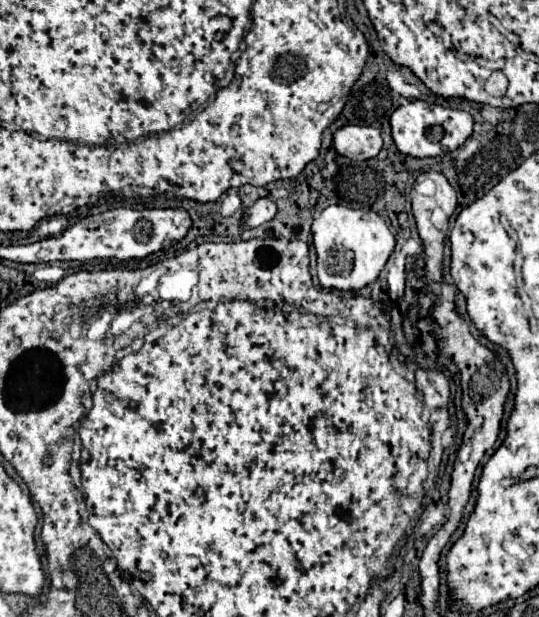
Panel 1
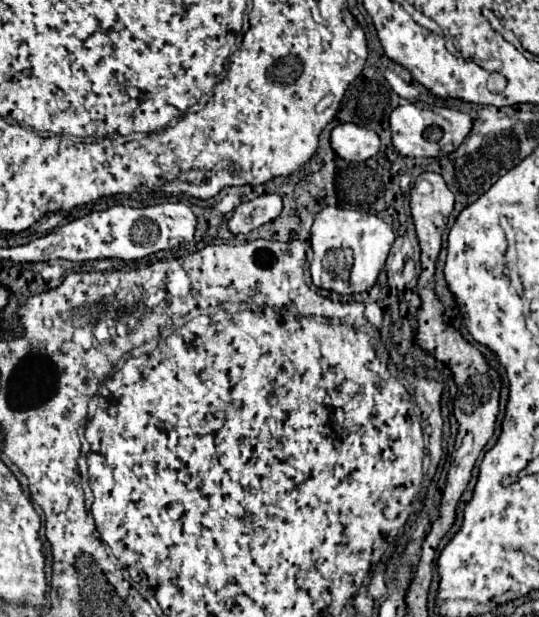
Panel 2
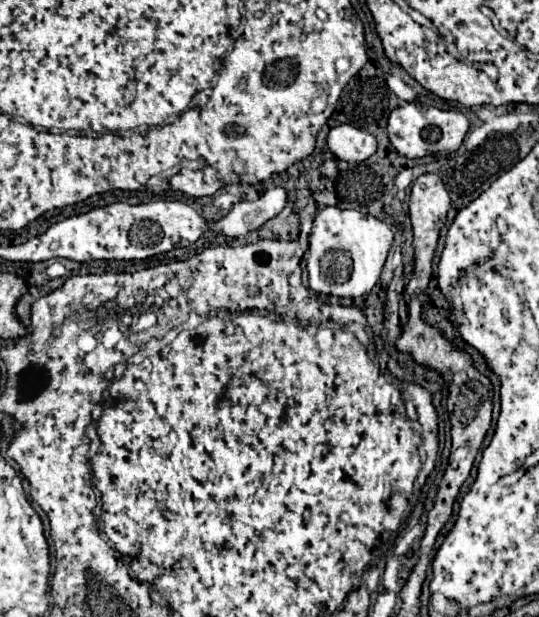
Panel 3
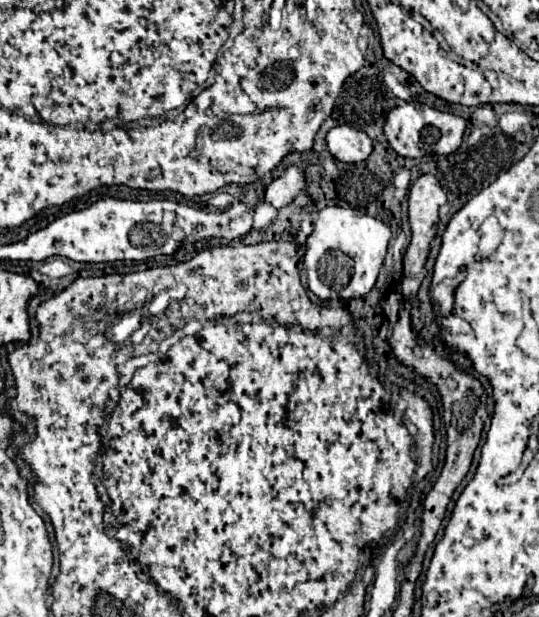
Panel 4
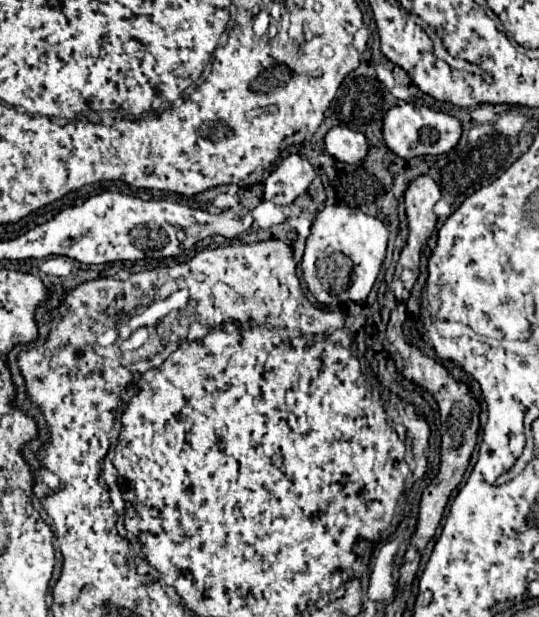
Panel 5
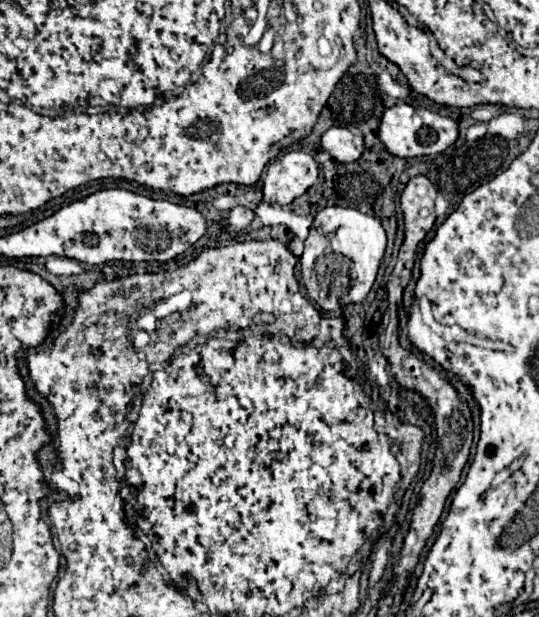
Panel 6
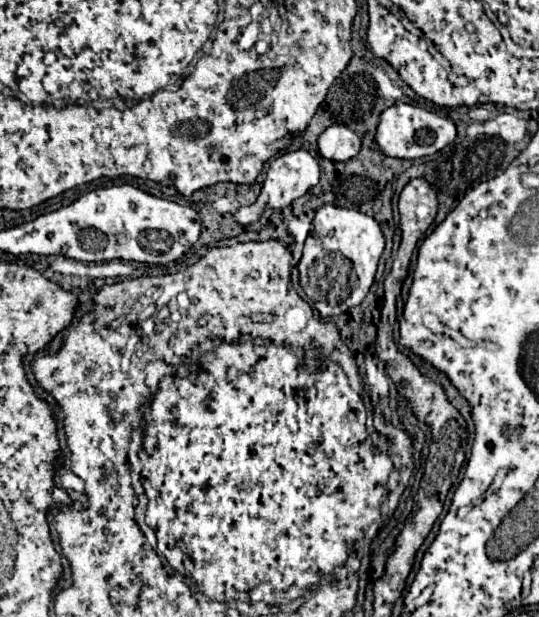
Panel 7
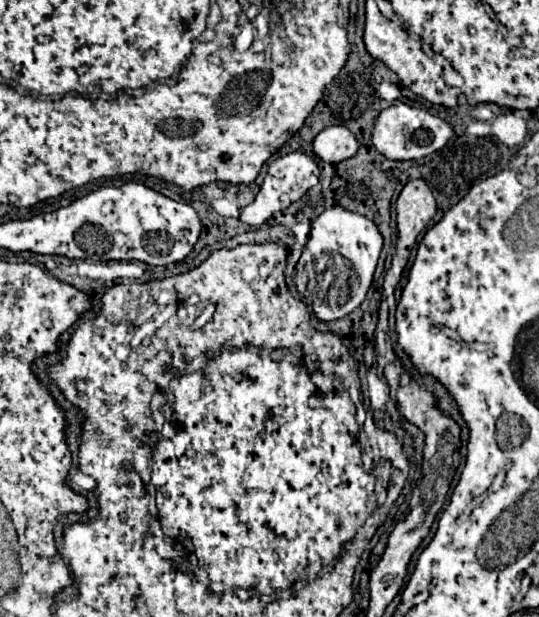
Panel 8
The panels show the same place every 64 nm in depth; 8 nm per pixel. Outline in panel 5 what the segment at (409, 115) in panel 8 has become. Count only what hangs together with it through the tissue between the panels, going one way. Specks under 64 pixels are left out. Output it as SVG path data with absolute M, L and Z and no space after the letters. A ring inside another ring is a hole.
M398 102L394 108L390 108L384 114L384 126L382 126L382 136L386 146L400 158L414 158L414 156L426 156L426 154L444 154L452 150L462 134L462 126L454 116L434 112L426 106L412 106L406 102Z

